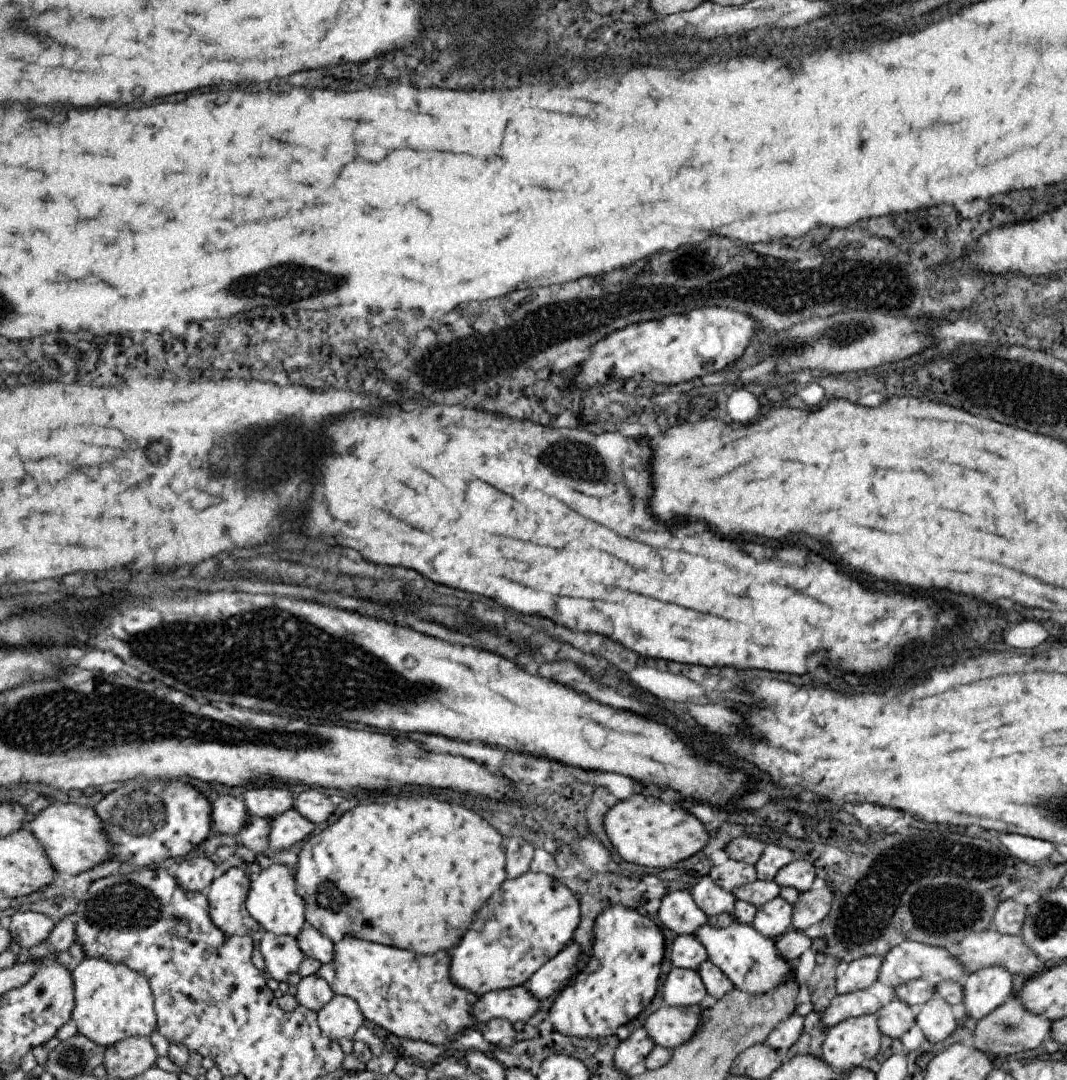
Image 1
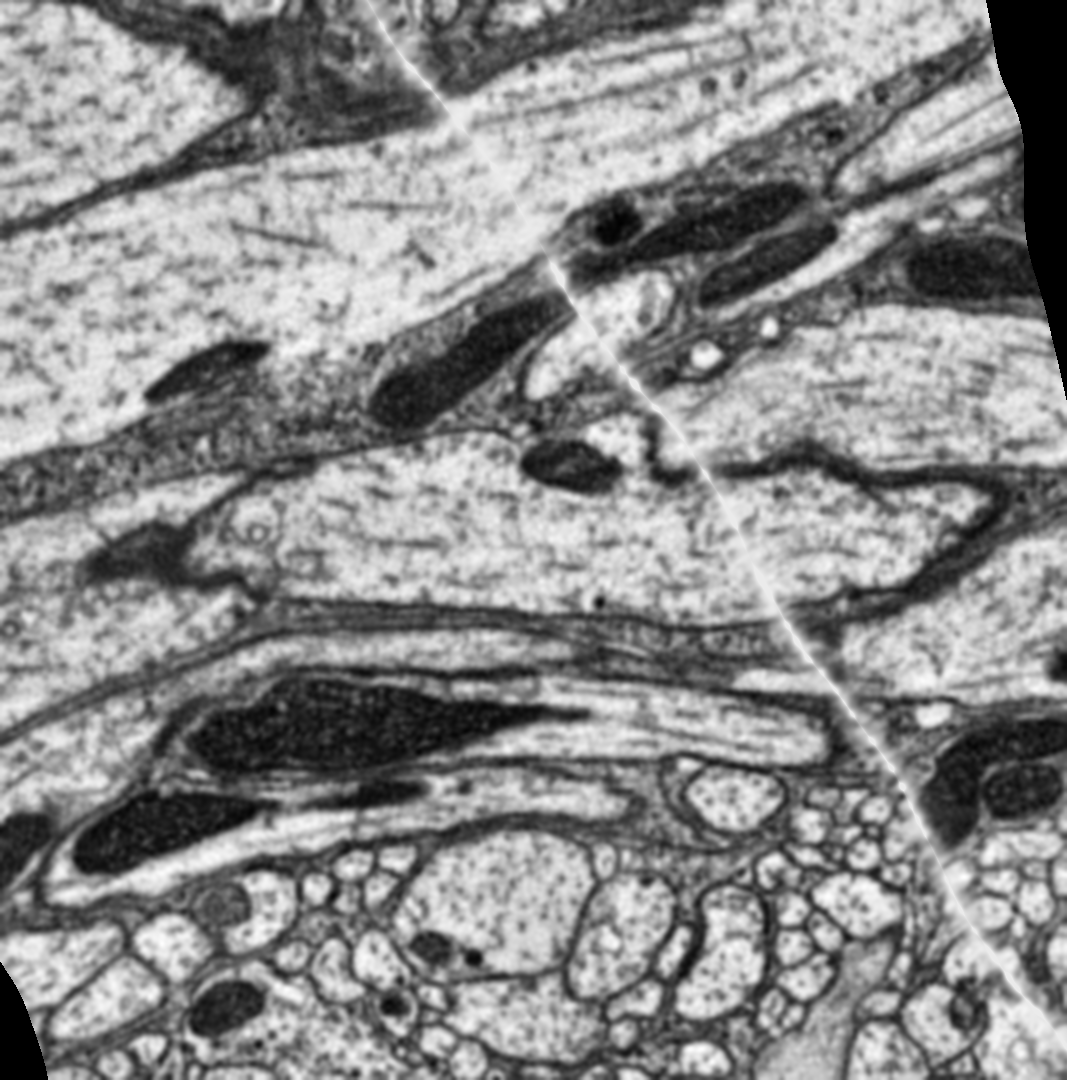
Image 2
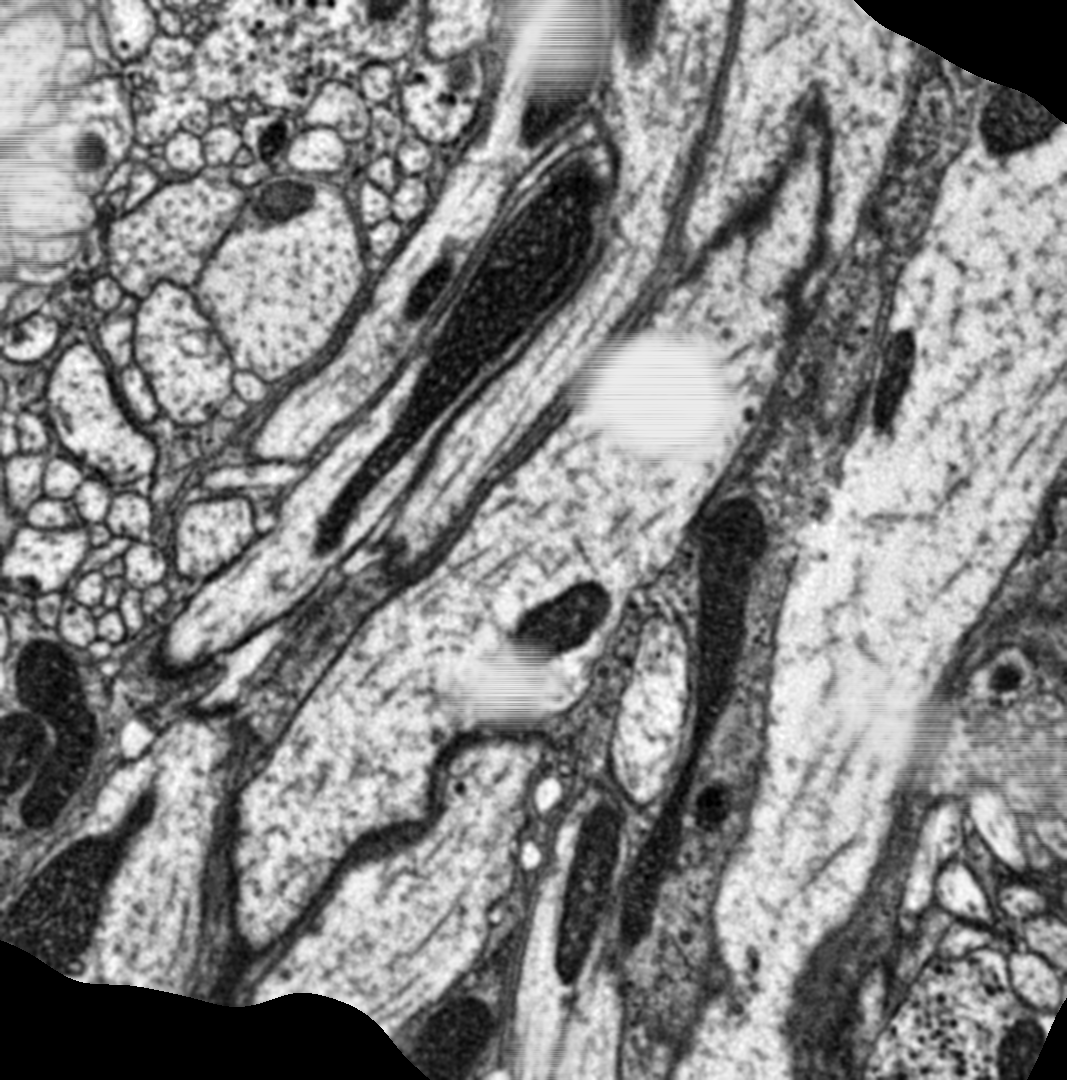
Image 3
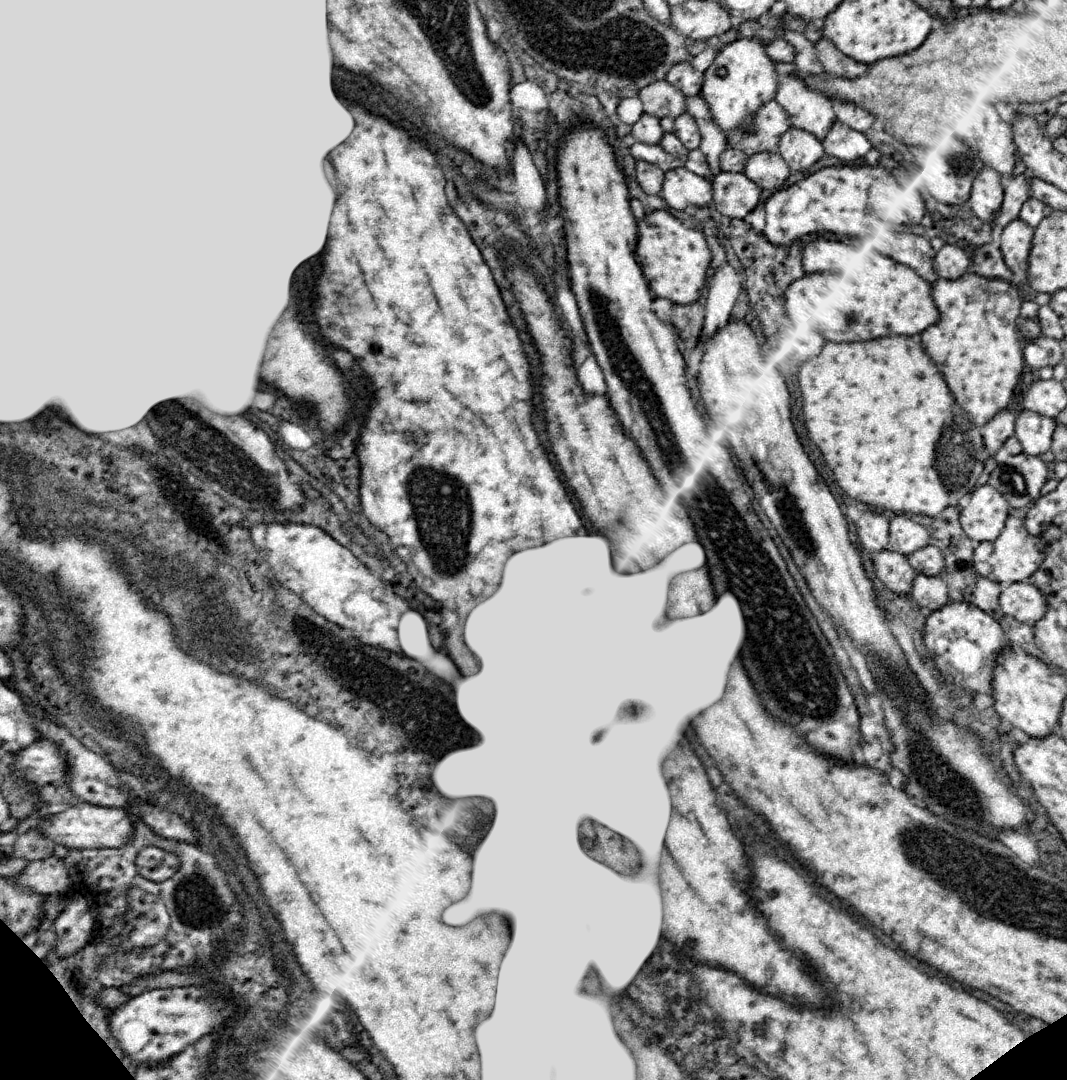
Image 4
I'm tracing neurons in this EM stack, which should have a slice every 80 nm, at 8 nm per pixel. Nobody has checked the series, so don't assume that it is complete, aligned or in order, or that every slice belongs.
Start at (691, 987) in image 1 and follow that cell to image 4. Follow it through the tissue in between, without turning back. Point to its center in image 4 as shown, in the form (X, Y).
(800, 150)

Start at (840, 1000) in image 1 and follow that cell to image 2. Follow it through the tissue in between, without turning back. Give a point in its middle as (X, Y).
(947, 930)

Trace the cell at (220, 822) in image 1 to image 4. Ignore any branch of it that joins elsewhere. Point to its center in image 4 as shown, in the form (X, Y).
(929, 591)

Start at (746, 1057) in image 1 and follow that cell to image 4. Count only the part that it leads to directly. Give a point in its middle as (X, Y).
(837, 64)

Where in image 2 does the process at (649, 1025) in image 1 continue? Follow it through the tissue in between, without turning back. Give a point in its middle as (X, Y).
(803, 982)

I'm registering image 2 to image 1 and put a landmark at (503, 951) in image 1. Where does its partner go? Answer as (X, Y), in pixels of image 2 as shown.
(609, 953)

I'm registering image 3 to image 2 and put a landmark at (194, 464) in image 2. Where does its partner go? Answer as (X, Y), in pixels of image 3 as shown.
(820, 331)

